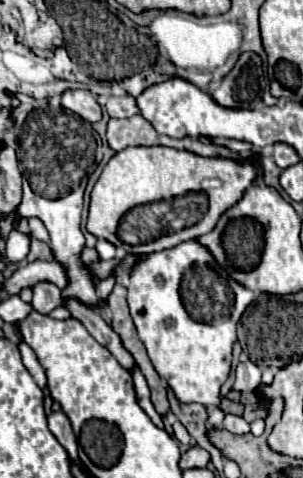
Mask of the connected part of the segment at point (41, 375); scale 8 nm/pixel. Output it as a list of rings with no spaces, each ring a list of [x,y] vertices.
[[[22,341],[18,345],[18,348],[19,348],[24,366],[26,367],[28,372],[32,375],[38,387],[40,387],[41,389],[46,389],[47,377],[45,375],[45,372],[42,366],[37,360],[34,351],[24,341]]]

